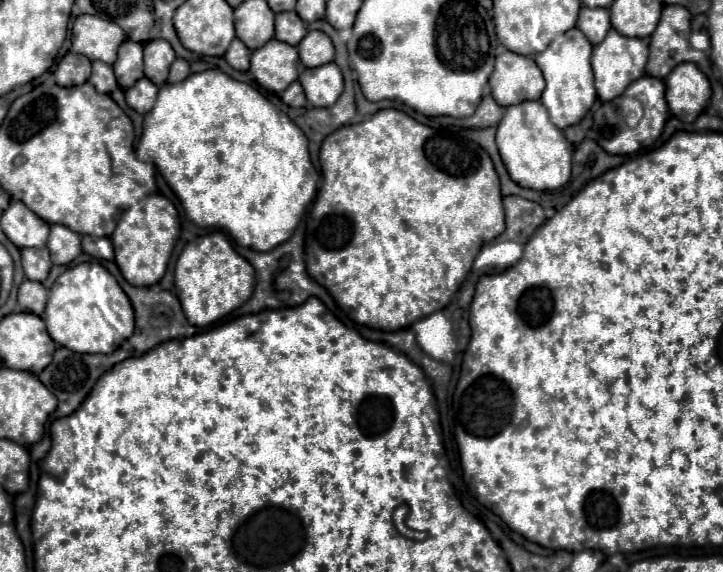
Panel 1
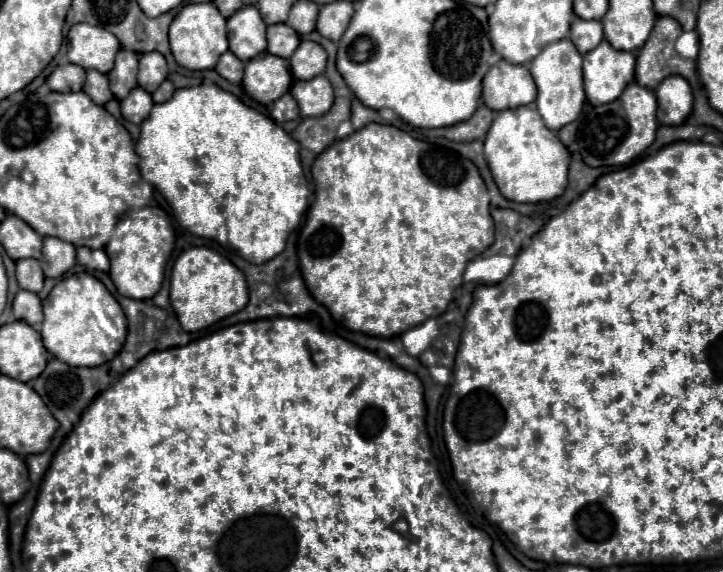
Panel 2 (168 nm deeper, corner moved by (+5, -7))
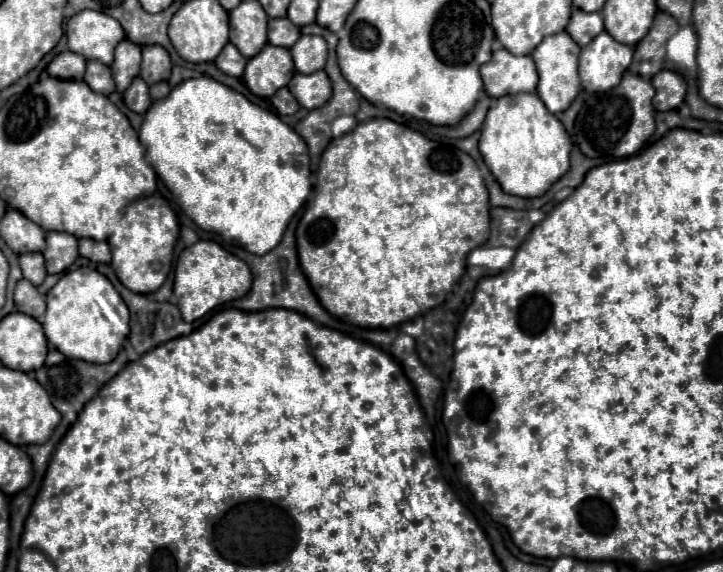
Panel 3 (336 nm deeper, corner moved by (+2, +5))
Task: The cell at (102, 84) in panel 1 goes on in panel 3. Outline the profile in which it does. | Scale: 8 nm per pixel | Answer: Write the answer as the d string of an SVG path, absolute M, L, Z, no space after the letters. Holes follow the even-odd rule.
M90 60L88 66L86 66L86 76L84 76L84 82L98 94L112 94L116 88L114 88L114 80L112 80L112 72L106 64L98 62L98 60Z

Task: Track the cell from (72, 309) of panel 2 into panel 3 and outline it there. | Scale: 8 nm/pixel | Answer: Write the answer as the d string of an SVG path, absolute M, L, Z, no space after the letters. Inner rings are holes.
M82 266L66 272L56 286L46 296L46 320L44 332L48 342L52 342L64 356L86 360L92 364L112 362L122 348L130 328L130 312L110 284L110 280L94 268Z

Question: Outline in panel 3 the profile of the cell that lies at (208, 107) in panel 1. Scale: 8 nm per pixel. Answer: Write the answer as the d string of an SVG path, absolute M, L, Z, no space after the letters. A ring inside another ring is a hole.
M210 76L184 80L166 98L156 100L144 116L140 142L146 148L148 164L168 186L184 214L198 228L218 234L224 242L244 246L252 254L266 254L280 244L290 218L304 206L312 190L304 138L274 112L252 104Z

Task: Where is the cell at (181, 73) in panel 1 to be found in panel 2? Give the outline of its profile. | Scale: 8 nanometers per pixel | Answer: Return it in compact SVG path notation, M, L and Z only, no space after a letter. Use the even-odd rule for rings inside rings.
M165 80L151 96L153 96L153 102L155 104L161 104L161 102L167 102L171 96L173 96L173 90L175 90L175 86L169 82L169 80Z

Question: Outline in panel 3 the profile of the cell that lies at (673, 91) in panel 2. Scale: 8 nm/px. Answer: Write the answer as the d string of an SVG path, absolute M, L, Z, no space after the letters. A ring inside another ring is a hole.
M662 70L652 78L652 86L656 88L654 108L658 112L676 110L686 98L686 80L682 74L674 70Z

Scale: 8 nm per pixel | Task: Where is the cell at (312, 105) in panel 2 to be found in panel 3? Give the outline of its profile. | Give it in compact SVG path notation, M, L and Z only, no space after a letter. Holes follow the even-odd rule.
M324 70L312 72L312 74L300 74L296 72L294 78L288 84L290 92L296 96L300 106L312 110L326 104L332 96L332 84Z

